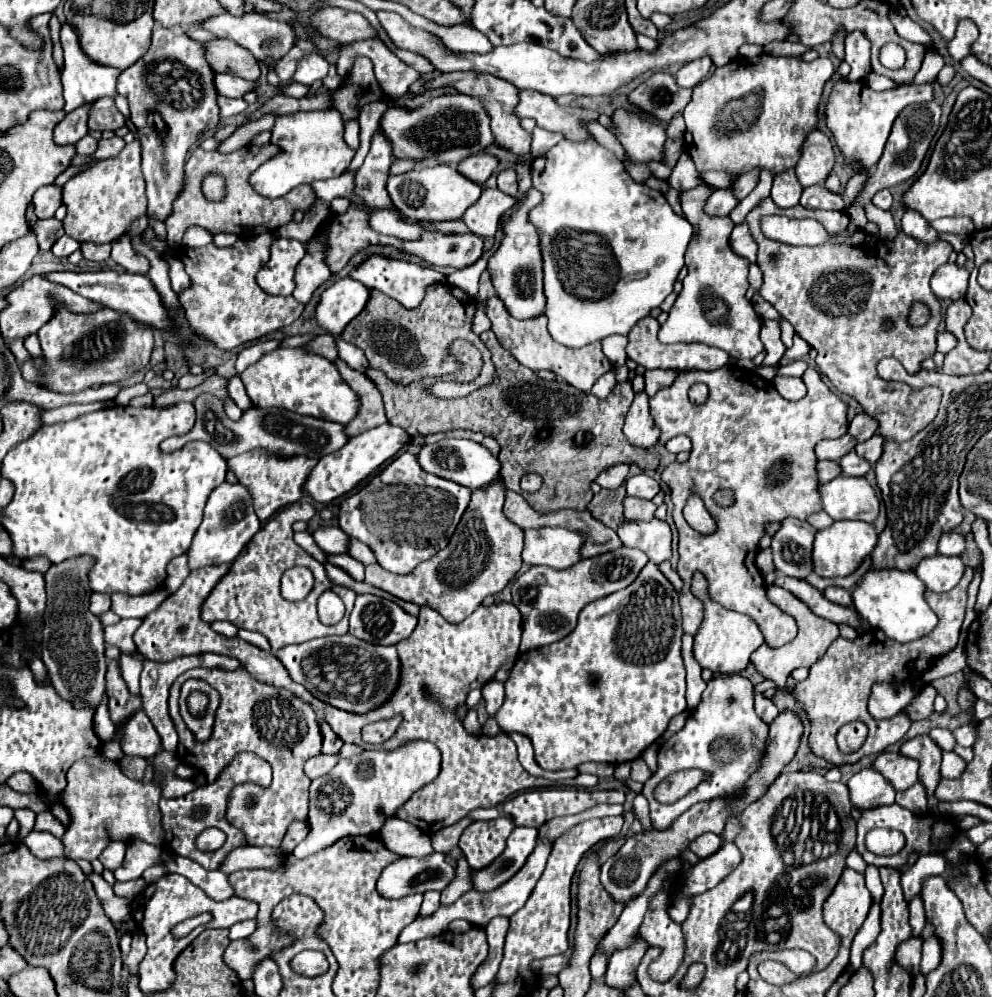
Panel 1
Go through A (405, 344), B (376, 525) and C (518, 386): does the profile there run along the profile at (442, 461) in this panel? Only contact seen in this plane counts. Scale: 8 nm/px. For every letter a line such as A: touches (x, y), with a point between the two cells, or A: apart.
A: apart
B: touches (441, 477)
C: touches (500, 465)

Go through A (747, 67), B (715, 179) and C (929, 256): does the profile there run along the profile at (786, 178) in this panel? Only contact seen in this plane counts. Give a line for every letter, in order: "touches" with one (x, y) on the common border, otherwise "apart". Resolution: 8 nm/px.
A: touches (783, 171)
B: apart
C: touches (782, 207)

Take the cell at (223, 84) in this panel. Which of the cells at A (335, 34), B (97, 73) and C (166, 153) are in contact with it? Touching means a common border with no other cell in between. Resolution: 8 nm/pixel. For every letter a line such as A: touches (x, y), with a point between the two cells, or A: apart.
A: apart
B: apart
C: touches (214, 84)

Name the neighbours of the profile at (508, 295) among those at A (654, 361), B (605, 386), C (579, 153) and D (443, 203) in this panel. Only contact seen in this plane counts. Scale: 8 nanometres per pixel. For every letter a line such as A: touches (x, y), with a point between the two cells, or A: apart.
A: apart
B: apart
C: touches (538, 245)
D: apart

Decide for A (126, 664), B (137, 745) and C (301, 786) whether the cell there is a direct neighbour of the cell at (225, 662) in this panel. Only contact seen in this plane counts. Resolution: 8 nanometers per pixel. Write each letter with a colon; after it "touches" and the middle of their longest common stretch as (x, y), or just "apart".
A: touches (139, 678)
B: touches (154, 728)
C: touches (172, 684)

